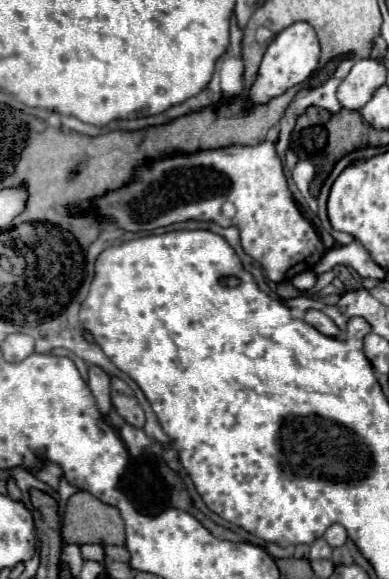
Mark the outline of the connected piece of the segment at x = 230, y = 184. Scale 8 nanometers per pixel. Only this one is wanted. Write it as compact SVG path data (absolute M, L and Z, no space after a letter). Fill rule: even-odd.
M260 143L256 147L230 145L222 149L202 149L196 153L178 153L174 157L162 157L150 161L138 169L134 169L132 179L116 191L108 191L102 197L90 201L90 207L82 211L82 215L94 215L98 223L110 223L118 229L138 233L138 231L154 231L158 227L168 227L170 223L180 221L212 221L220 227L234 225L240 231L240 243L246 255L262 265L268 279L274 283L282 283L292 279L298 273L310 271L324 255L324 245L314 231L314 227L300 215L292 193L288 191L286 177L282 173L282 163L276 155L274 143ZM224 203L232 203L236 207L234 217L226 217L222 213Z

